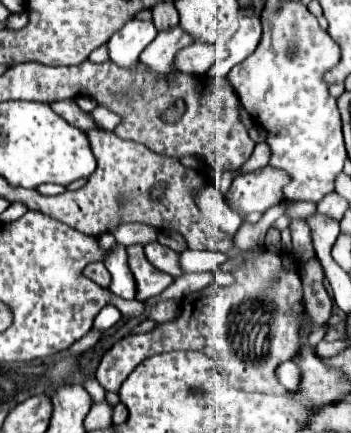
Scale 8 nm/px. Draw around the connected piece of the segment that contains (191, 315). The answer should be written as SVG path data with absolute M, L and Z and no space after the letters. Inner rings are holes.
M263 252L245 268L233 274L235 284L221 290L205 290L189 294L183 300L181 312L175 320L155 326L149 334L125 336L105 352L99 368L97 382L111 392L117 392L121 382L145 358L159 352L205 352L211 356L225 378L241 390L263 394L287 394L275 382L275 369L283 361L291 360L299 349L299 318L301 317L302 282L297 272L281 274L281 256ZM271 276L279 276L275 288L269 288Z

